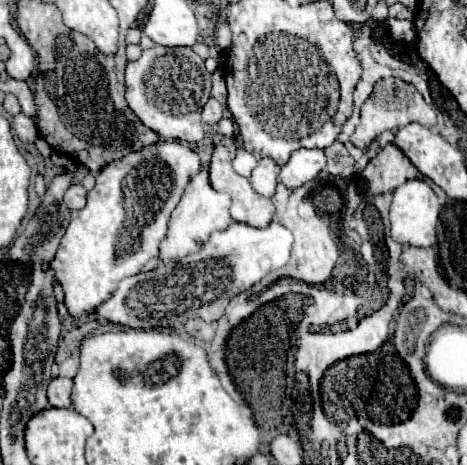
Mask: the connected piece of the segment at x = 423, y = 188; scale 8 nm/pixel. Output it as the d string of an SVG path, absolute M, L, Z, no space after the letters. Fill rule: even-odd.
M412 179L400 185L394 191L394 199L390 205L390 225L392 239L402 245L412 247L434 247L436 245L436 223L440 219L440 197L432 191L432 187L422 179Z

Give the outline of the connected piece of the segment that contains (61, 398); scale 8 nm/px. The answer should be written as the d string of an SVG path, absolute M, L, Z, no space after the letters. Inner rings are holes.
M56 377L48 385L48 401L52 407L70 407L70 391L72 379Z

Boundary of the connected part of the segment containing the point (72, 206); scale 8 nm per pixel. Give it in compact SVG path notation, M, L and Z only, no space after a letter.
M74 183L68 187L68 191L64 195L64 203L68 205L70 211L80 211L80 207L84 207L84 203L86 203L86 193L88 191L84 189L84 185Z

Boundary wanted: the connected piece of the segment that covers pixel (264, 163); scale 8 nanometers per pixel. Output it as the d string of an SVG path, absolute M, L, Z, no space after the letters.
M262 157L258 161L258 167L252 171L250 183L262 197L270 199L276 193L278 173L280 173L280 167L270 157Z

